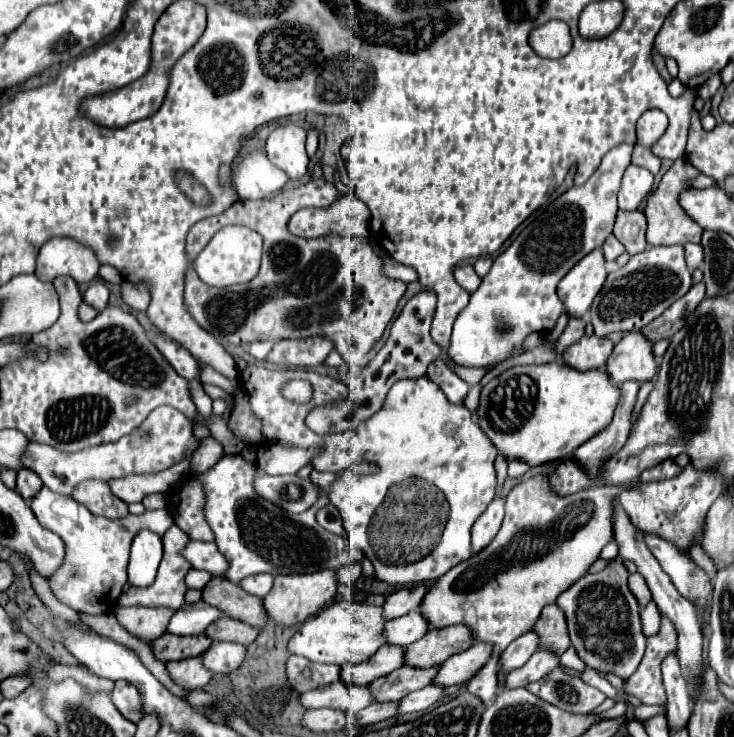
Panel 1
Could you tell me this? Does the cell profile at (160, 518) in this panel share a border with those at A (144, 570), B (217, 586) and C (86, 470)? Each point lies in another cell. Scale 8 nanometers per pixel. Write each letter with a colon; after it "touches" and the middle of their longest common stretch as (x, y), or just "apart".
A: touches (130, 546)
B: apart
C: touches (56, 491)

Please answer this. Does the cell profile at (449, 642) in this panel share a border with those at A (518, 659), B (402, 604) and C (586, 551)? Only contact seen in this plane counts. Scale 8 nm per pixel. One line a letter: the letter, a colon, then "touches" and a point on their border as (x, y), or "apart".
A: apart
B: apart
C: touches (458, 623)

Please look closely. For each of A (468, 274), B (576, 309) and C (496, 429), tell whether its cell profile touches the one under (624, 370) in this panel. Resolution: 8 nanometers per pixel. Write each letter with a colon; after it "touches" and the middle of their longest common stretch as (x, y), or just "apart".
A: apart
B: apart
C: touches (611, 377)

